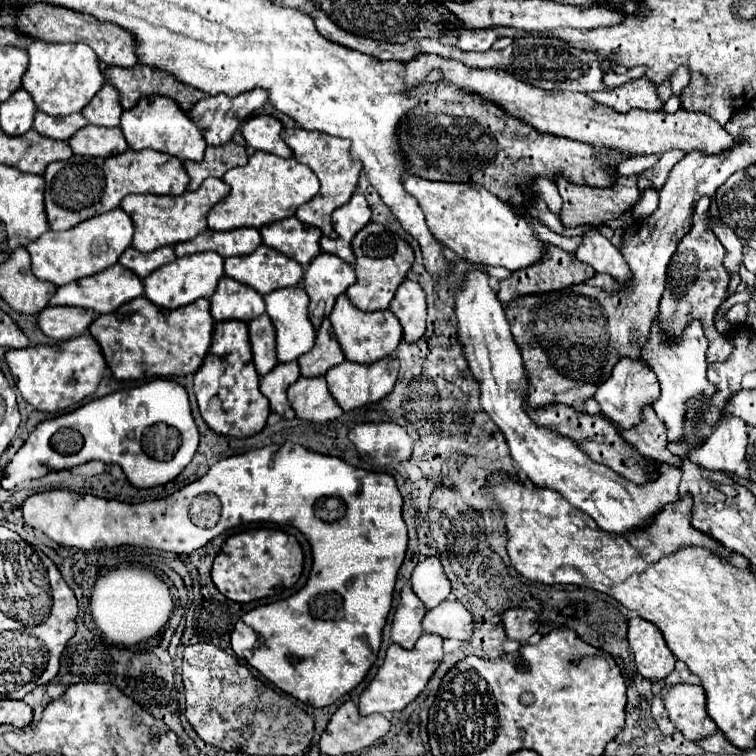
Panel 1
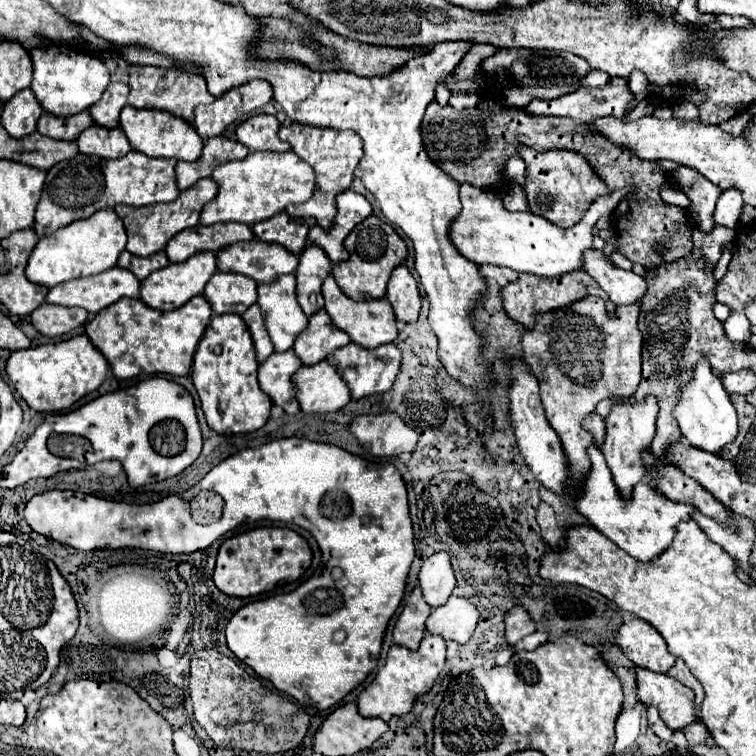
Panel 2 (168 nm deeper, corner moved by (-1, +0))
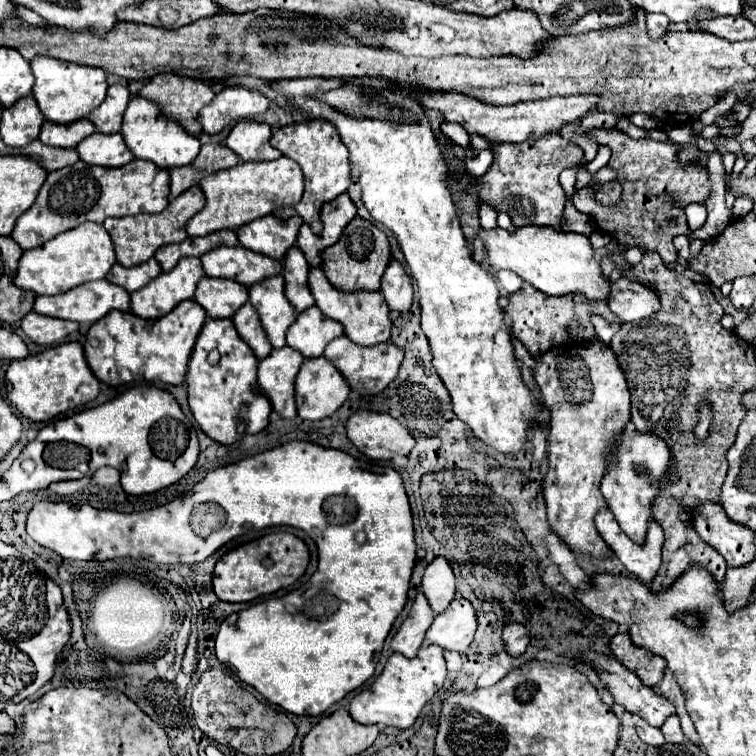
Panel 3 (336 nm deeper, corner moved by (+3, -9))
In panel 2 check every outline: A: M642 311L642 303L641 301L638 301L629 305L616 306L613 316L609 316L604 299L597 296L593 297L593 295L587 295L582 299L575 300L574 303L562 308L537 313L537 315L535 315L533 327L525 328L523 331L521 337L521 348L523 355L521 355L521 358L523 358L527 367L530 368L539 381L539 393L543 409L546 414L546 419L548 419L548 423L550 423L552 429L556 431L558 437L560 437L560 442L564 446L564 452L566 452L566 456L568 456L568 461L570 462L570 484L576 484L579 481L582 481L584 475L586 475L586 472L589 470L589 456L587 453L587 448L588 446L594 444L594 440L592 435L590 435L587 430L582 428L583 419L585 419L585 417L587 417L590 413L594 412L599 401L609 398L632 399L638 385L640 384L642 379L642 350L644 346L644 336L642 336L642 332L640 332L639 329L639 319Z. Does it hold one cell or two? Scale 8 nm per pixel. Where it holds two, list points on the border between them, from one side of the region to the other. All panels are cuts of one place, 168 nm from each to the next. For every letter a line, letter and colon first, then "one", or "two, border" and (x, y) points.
A: one

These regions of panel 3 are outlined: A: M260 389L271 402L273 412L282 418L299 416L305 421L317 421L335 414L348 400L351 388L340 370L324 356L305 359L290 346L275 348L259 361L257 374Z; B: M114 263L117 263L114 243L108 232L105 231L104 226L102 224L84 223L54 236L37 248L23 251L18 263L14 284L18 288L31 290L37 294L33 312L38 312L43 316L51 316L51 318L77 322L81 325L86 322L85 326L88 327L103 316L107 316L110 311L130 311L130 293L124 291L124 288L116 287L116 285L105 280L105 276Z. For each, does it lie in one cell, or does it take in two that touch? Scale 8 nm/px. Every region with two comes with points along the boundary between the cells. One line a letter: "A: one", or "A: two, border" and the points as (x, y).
A: two, border (305, 359), (301, 363), (294, 380), (294, 398), (297, 414)
B: two, border (104, 279), (85, 281), (60, 293), (37, 295)

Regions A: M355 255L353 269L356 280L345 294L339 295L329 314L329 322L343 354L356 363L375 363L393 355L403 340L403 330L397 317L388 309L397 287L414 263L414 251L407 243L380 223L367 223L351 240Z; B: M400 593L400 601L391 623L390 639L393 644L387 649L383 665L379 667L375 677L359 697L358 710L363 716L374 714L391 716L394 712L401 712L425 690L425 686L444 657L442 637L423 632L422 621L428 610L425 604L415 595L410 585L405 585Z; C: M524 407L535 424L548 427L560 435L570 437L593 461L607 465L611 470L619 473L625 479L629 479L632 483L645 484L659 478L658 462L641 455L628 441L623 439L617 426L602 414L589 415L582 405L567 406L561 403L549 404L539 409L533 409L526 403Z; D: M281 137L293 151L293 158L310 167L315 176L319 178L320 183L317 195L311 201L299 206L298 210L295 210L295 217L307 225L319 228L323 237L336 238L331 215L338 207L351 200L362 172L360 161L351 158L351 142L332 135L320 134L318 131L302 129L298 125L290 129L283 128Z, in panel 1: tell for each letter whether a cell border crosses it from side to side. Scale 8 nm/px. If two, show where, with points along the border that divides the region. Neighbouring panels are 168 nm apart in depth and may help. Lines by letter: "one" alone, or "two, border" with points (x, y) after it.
A: two, border (346, 293), (346, 296), (363, 310), (387, 309)
B: two, border (423, 632), (411, 648), (407, 649), (393, 643)
C: one
D: one

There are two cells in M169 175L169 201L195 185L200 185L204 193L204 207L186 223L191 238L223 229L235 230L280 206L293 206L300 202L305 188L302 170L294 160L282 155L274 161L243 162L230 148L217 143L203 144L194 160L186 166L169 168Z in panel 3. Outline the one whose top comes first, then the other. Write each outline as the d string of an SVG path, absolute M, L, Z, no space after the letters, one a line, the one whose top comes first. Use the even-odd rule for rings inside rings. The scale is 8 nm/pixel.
M203 144L198 156L186 166L169 168L169 201L180 196L191 186L199 185L200 180L209 174L236 166L240 161L241 158L223 144Z
M281 156L274 161L243 162L218 170L199 182L205 196L204 207L186 223L188 237L195 238L218 230L235 230L256 218L271 214L277 208L300 202L305 180L297 162Z

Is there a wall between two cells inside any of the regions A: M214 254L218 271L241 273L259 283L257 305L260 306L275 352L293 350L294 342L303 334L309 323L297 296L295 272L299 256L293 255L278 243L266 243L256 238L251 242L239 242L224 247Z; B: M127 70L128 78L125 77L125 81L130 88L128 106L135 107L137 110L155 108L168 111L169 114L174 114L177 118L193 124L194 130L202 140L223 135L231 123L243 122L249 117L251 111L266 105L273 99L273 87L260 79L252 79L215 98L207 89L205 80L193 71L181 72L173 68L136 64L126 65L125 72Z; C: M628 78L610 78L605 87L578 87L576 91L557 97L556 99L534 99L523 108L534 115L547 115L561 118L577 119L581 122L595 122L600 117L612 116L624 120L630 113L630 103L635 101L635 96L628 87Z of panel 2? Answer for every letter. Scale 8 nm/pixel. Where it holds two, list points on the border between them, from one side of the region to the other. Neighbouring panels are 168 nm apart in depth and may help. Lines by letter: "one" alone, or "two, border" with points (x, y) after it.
A: two, border (294, 274), (284, 274), (271, 283), (262, 282), (259, 284)
B: two, border (215, 100), (209, 103), (200, 103), (194, 109), (193, 123)
C: one

